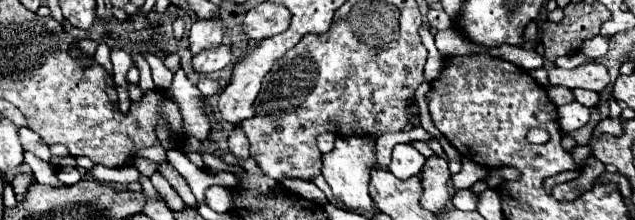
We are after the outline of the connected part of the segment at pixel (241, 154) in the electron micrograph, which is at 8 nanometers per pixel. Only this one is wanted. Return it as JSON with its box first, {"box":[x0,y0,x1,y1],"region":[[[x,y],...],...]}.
{"box":[228,127,248,159],"region":[[[236,127],[230,137],[228,137],[228,149],[232,151],[232,155],[238,155],[238,159],[248,159],[248,139],[242,135],[240,127]]]}

